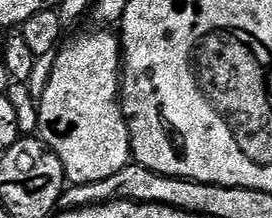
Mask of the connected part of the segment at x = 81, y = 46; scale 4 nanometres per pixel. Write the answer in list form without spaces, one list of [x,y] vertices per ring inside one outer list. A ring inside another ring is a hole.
[[[94,30],[98,31],[76,36],[53,56],[54,68],[50,71],[50,80],[42,91],[42,104],[38,107],[37,138],[54,151],[56,157],[60,157],[60,165],[64,165],[64,173],[71,184],[104,181],[104,177],[120,173],[120,169],[124,169],[132,159],[130,130],[120,102],[120,76],[124,66],[120,39],[115,32],[114,35],[110,32],[113,30]]]

